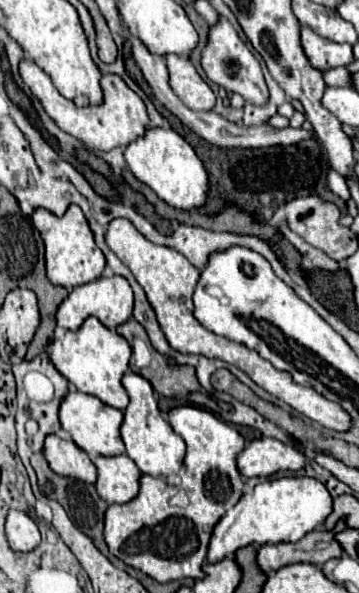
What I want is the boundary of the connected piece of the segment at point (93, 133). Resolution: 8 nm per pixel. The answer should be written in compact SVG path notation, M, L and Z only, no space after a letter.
M22 59L22 63L18 65L20 69L20 77L22 81L28 85L28 89L32 91L32 95L42 103L44 111L48 113L50 119L54 119L54 123L66 131L68 135L80 139L88 149L94 151L110 151L114 147L126 147L128 143L132 143L134 139L138 139L140 135L144 135L146 127L148 127L148 115L146 115L146 105L142 103L142 99L122 81L122 77L112 75L112 73L104 73L100 79L102 85L102 93L104 93L104 101L100 105L88 105L88 107L76 107L70 99L62 97L58 93L58 89L52 85L50 77L30 59Z

